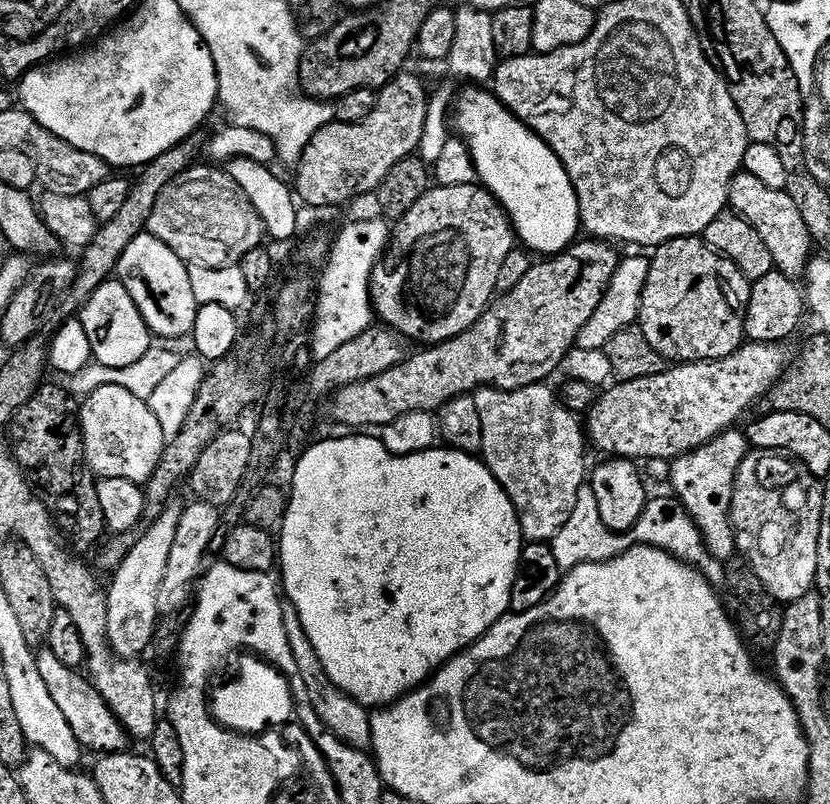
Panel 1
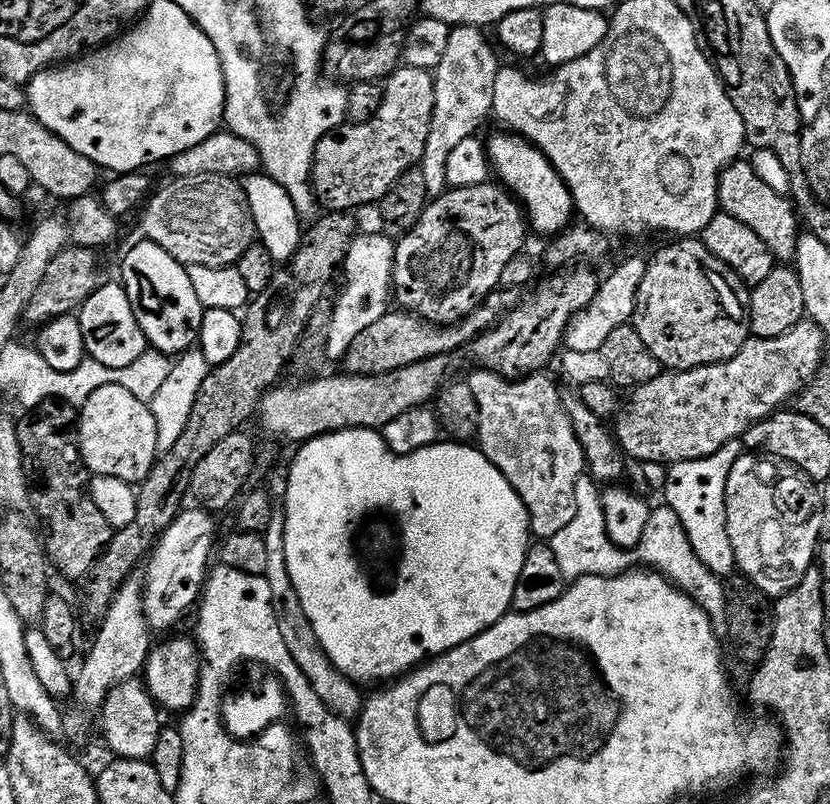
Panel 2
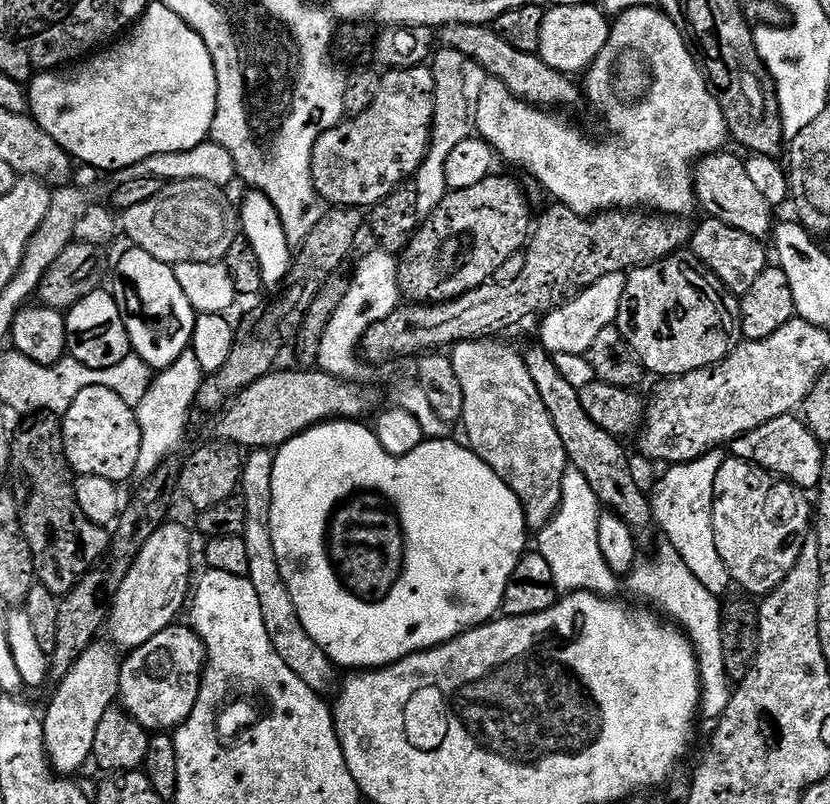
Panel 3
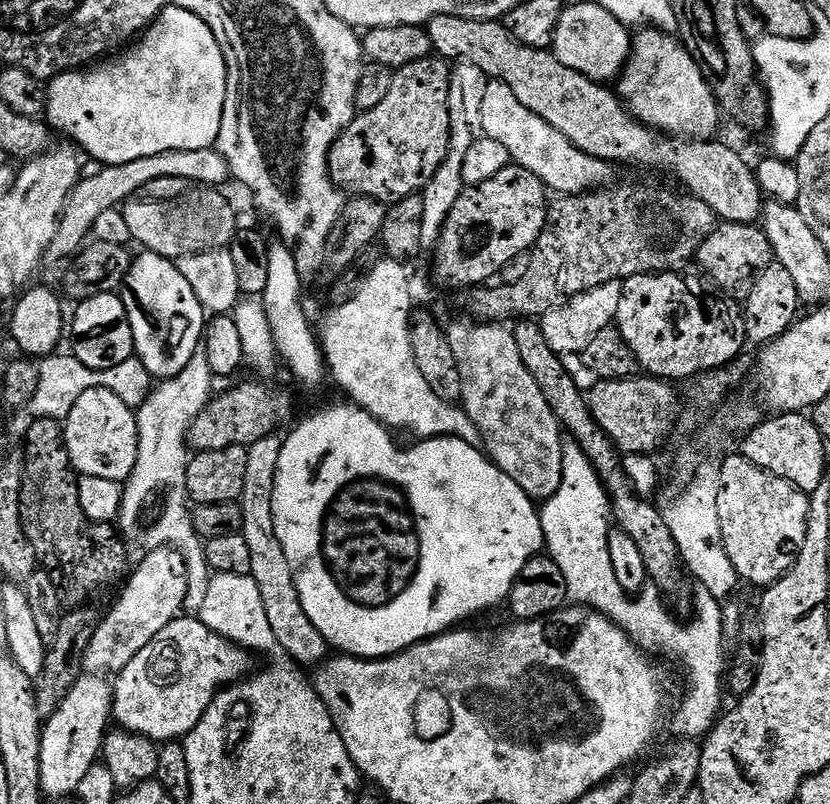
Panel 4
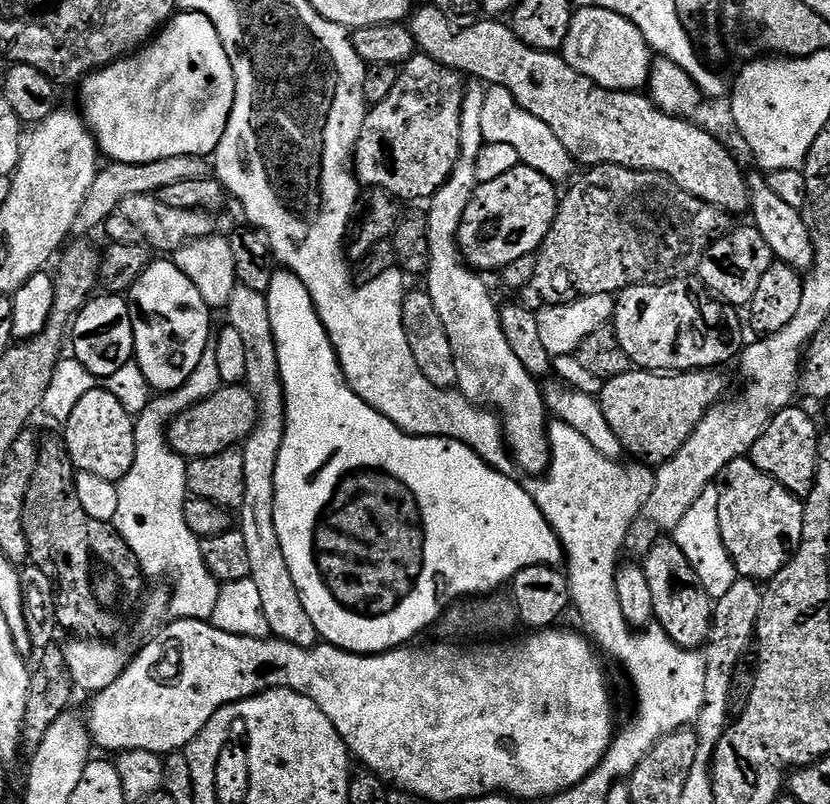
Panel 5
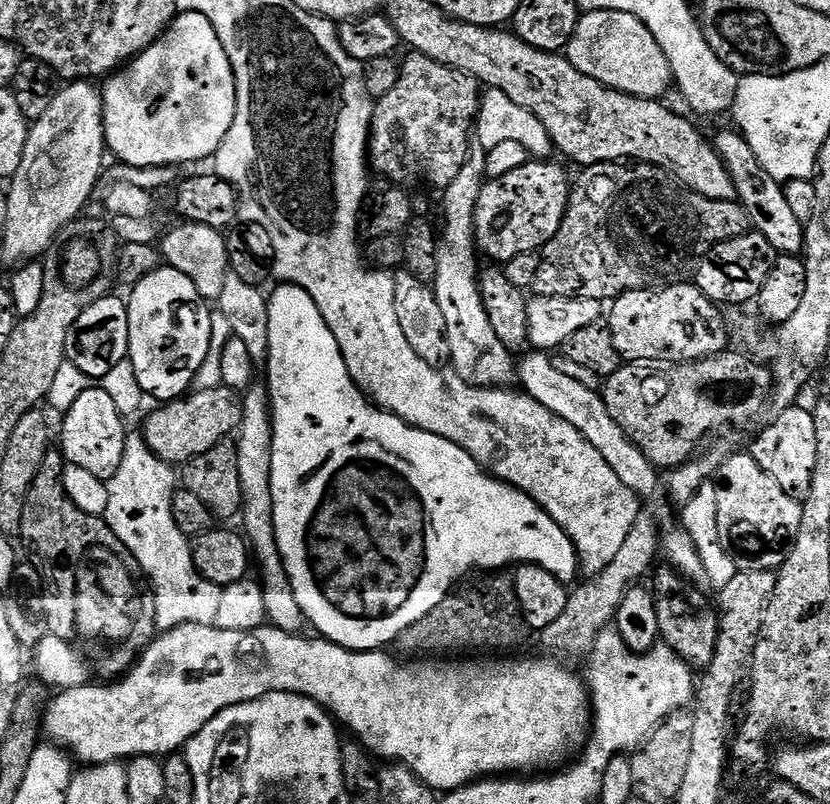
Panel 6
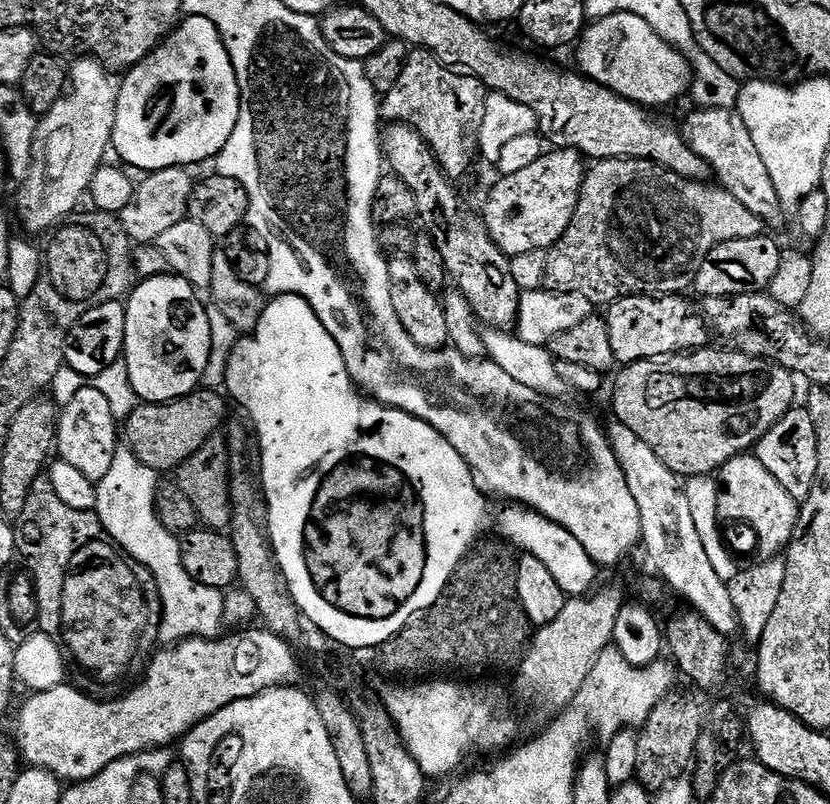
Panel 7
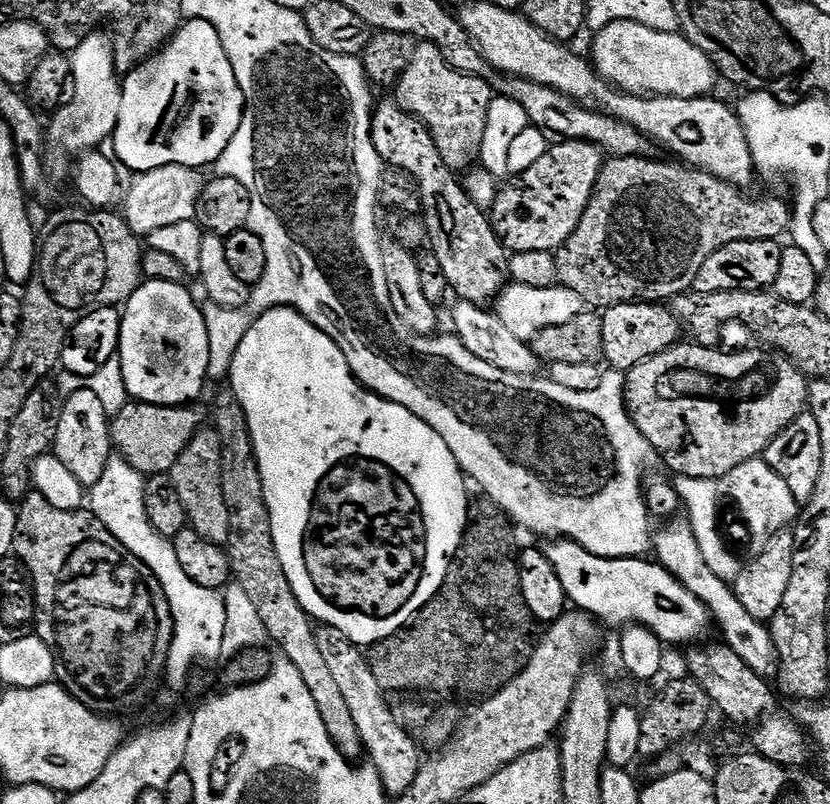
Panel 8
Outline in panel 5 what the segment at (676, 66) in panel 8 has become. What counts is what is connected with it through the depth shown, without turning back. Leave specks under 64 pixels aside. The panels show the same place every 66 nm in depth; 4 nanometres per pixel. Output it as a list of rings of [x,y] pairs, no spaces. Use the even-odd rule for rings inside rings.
[[[576,8],[573,11],[562,55],[570,67],[578,70],[578,74],[593,80],[596,87],[609,88],[612,92],[635,92],[643,89],[654,63],[654,53],[648,47],[646,38],[638,30],[638,26],[634,26],[634,22],[627,20],[622,14],[614,14],[601,8]]]

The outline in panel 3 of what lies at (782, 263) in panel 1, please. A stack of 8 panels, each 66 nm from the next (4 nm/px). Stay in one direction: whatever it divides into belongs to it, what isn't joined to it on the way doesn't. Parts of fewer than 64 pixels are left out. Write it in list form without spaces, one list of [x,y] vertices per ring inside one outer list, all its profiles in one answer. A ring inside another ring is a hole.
[[[728,150],[715,152],[700,162],[697,172],[697,195],[701,205],[708,208],[716,207],[719,219],[725,220],[730,226],[742,230],[751,236],[767,237],[773,231],[773,205],[762,198],[762,190],[758,190],[758,182],[748,173],[747,163],[743,159],[731,156]]]

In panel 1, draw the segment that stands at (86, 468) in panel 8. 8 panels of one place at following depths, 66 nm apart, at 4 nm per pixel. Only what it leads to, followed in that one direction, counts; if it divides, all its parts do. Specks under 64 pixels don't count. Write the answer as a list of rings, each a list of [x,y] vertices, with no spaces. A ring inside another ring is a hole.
[[[104,385],[83,401],[80,413],[80,433],[84,435],[84,458],[97,477],[125,479],[143,486],[154,474],[166,443],[162,426],[150,410],[147,400],[122,390],[122,386]]]

